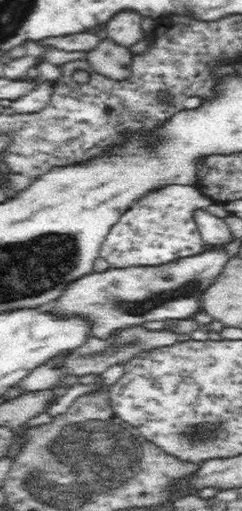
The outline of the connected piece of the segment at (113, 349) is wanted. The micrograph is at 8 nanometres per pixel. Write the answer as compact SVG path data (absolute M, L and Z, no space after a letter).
M132 326L127 329L121 329L116 334L110 334L105 339L91 337L82 348L75 349L66 355L59 356L51 360L49 364L41 365L37 369L31 370L23 381L19 381L18 386L26 392L44 391L53 389L57 380L67 374L80 376L93 373L95 376L102 374L112 365L125 363L134 358L139 352L149 351L151 349L170 346L179 341L191 339L185 333L171 333L166 330L149 330L142 326Z

